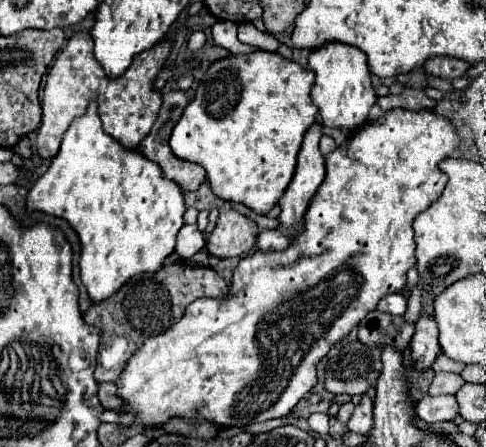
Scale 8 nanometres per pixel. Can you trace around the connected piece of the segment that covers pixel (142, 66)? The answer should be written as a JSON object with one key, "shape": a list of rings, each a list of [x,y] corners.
{"shape":[[[77,32],[69,38],[63,52],[53,62],[45,90],[43,90],[43,120],[37,132],[37,152],[41,158],[53,158],[59,150],[63,134],[67,132],[73,118],[87,112],[91,100],[97,100],[99,114],[103,120],[103,128],[115,140],[119,140],[127,148],[137,148],[139,142],[149,134],[151,126],[157,120],[157,112],[161,110],[161,90],[155,88],[155,80],[165,68],[165,62],[171,54],[173,42],[161,40],[151,49],[137,54],[130,67],[117,78],[109,78],[101,64],[95,62],[91,50],[93,40],[89,32]]]}

